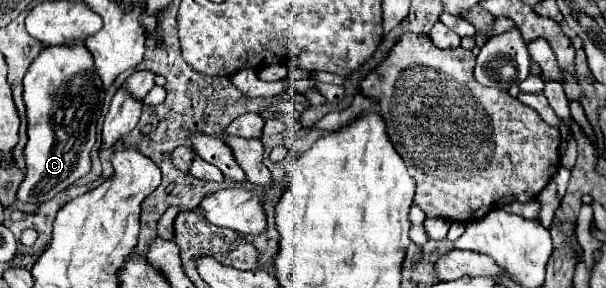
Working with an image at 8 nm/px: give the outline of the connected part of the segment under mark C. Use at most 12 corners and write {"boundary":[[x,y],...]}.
{"boundary":[[85,44],[45,46],[23,86],[17,198],[89,172],[105,88]]}

